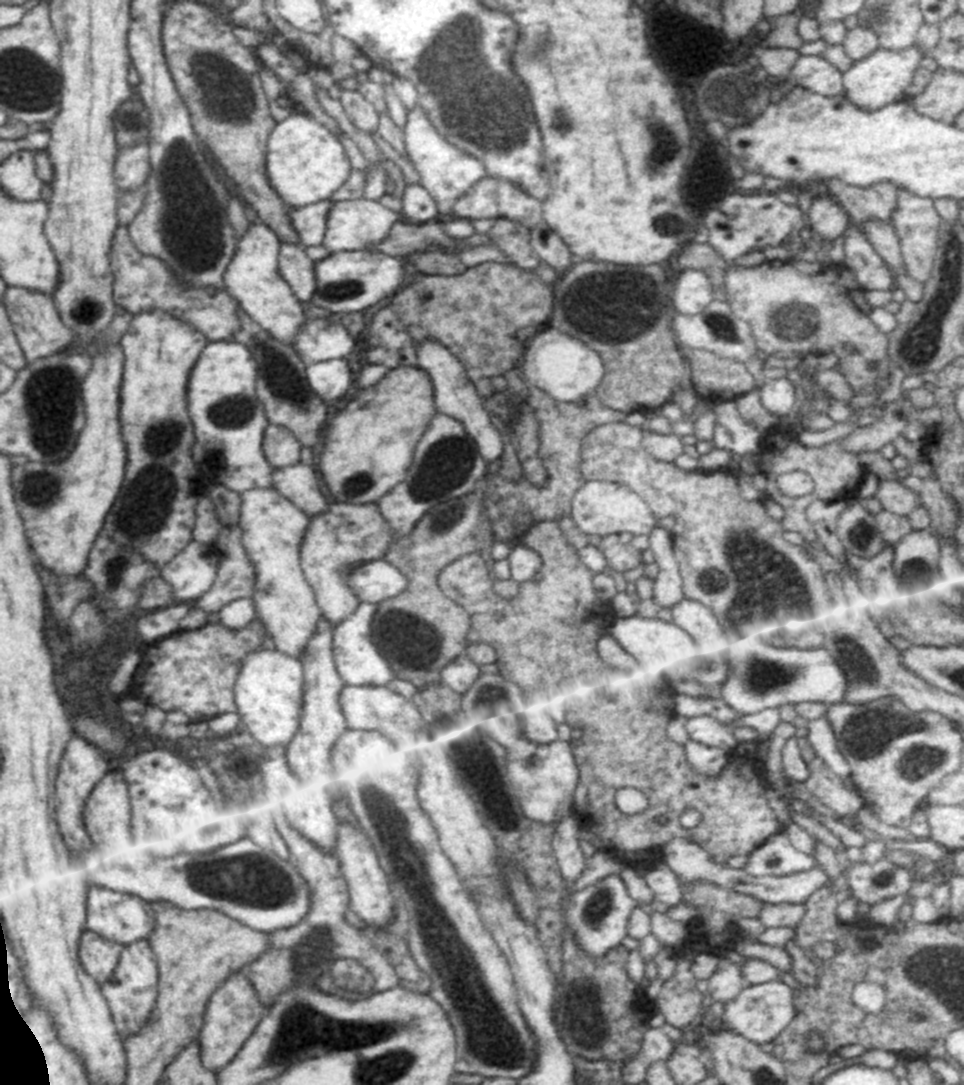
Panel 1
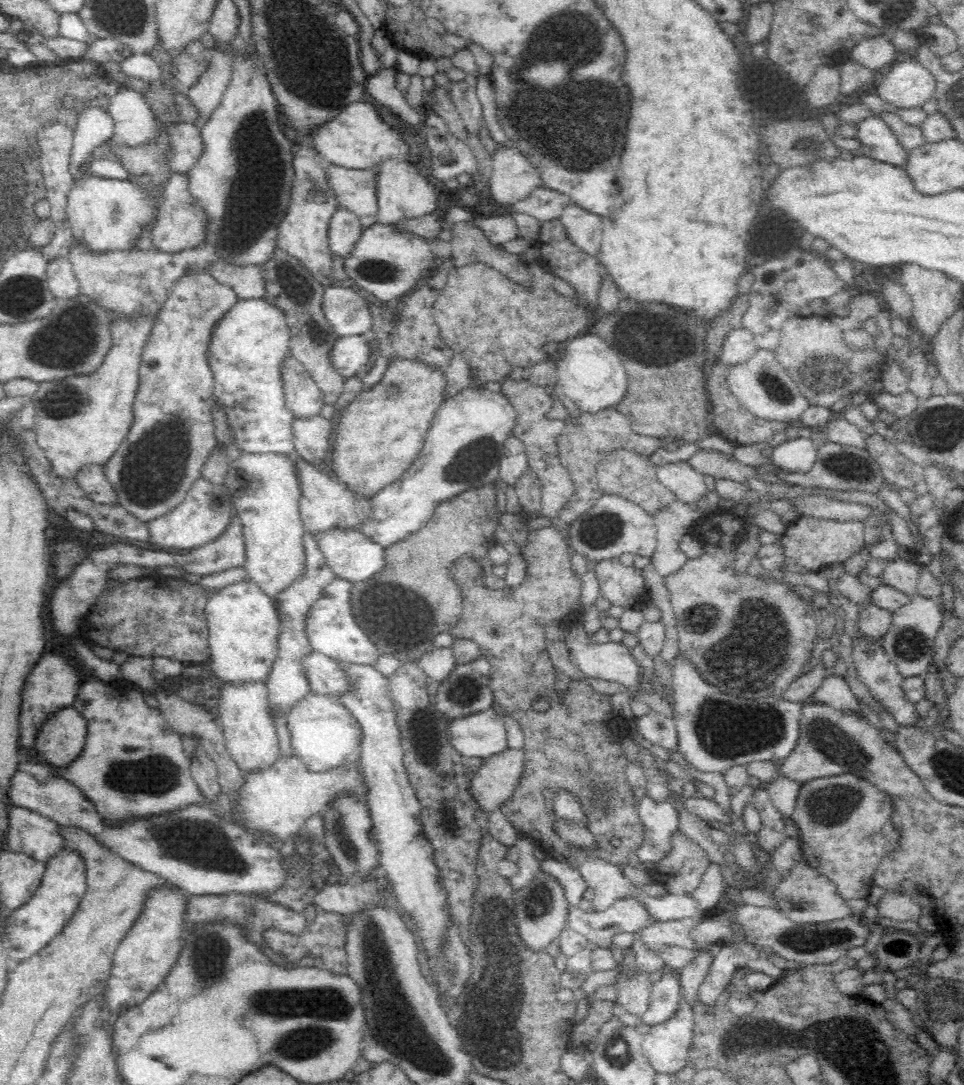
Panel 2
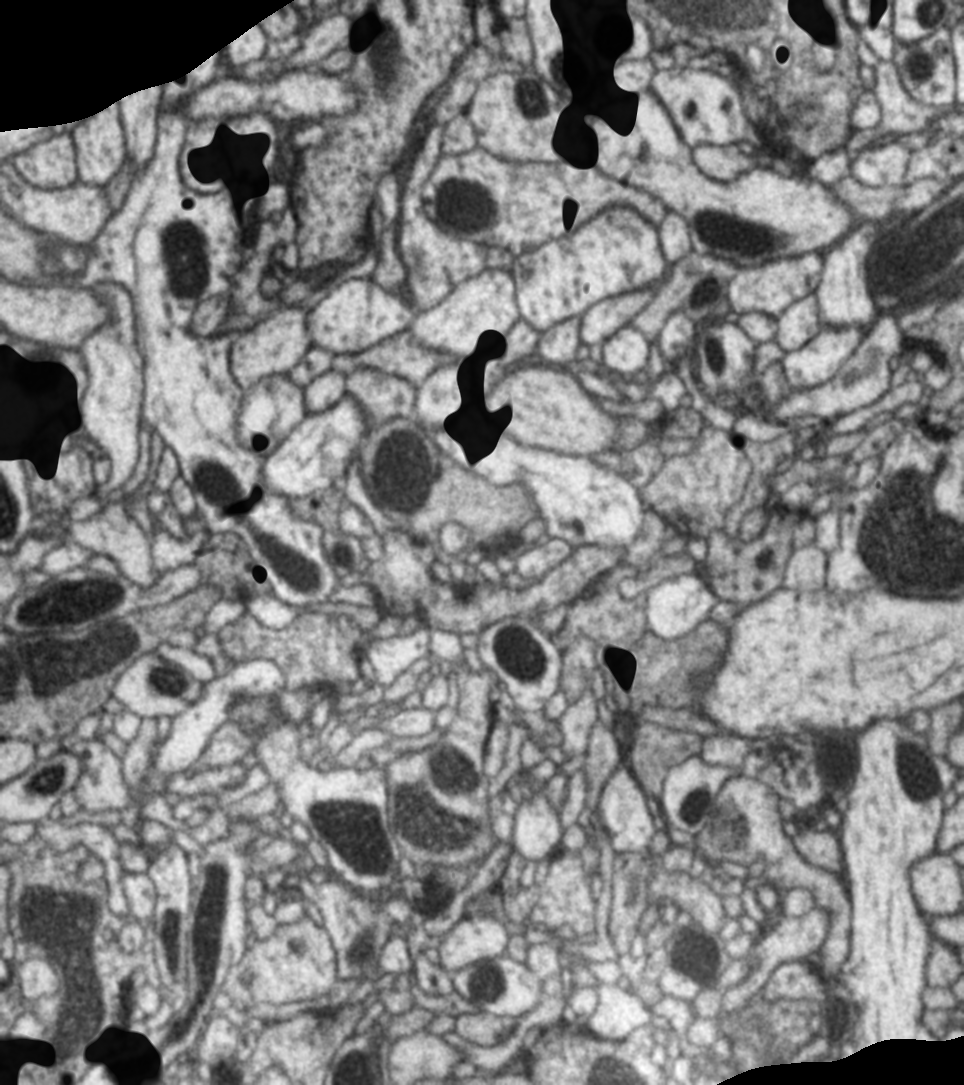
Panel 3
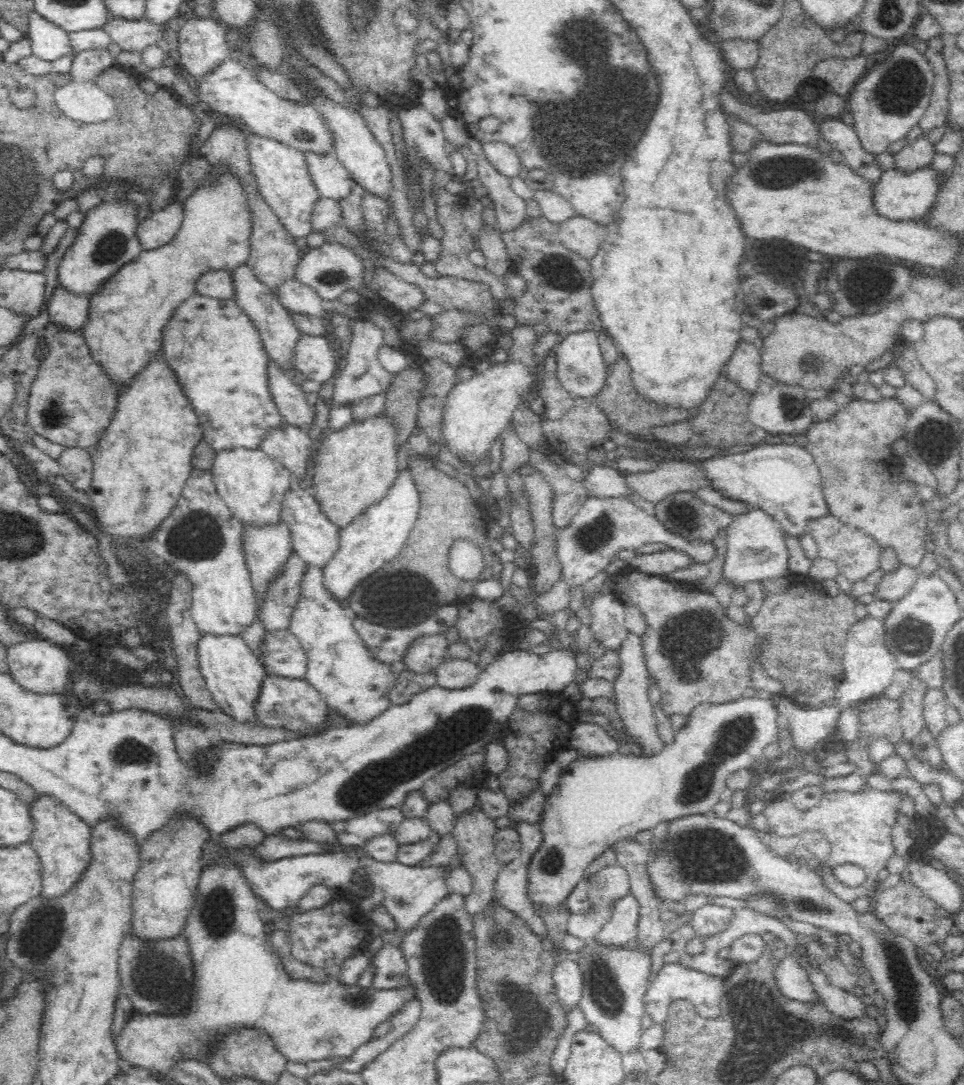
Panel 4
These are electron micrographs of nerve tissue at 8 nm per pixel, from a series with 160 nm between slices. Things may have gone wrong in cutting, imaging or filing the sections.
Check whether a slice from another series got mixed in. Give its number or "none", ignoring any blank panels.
none

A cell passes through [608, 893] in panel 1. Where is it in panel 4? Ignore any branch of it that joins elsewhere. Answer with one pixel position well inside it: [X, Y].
[598, 801]

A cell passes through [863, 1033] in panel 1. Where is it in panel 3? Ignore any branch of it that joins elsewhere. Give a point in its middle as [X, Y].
[50, 915]

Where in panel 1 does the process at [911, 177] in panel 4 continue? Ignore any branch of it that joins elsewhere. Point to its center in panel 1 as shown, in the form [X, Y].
[879, 80]

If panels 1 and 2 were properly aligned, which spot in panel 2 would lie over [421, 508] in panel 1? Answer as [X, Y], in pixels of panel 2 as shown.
[434, 497]

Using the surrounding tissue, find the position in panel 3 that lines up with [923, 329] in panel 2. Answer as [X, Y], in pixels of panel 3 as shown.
[792, 922]

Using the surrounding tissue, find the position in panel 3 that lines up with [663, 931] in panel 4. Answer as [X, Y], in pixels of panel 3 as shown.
[146, 809]

